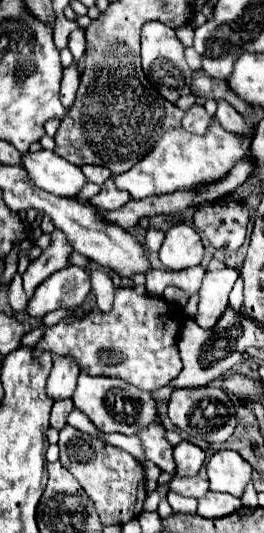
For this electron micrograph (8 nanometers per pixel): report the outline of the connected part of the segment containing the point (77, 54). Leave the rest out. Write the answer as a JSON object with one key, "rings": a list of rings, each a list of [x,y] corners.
{"rings":[[[74,30],[68,38],[68,48],[74,54],[74,62],[78,62],[84,56],[86,50],[86,38],[84,38],[84,30]]]}

